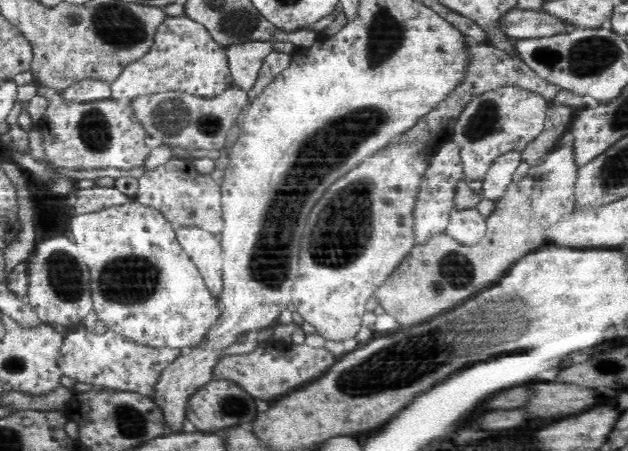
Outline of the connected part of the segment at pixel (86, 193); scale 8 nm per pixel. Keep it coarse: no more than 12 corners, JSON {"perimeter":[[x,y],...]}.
{"perimeter":[[114,187],[81,189],[74,214],[97,212],[133,198]]}

